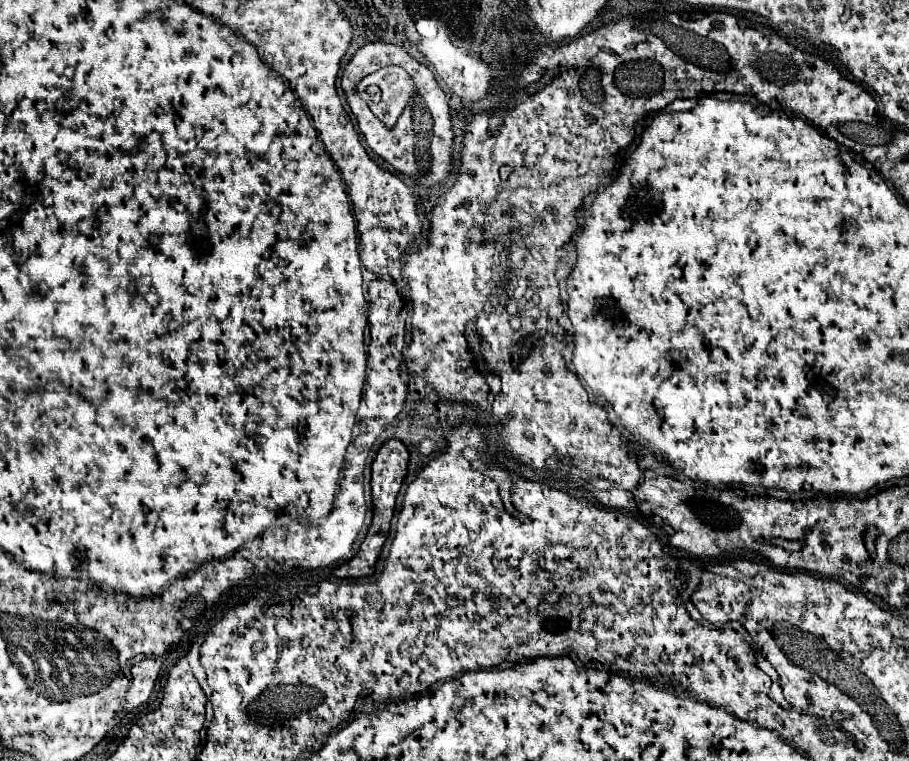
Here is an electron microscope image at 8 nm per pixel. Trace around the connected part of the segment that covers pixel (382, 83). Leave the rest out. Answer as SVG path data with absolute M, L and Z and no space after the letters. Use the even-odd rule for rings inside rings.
M386 66L386 68L366 76L358 84L358 92L368 102L370 110L386 126L394 126L394 122L398 120L402 110L406 106L410 106L414 102L414 98L418 96L418 84L414 84L414 78L402 66ZM370 84L378 84L382 90L382 100L378 104L374 104L366 92L366 88Z

